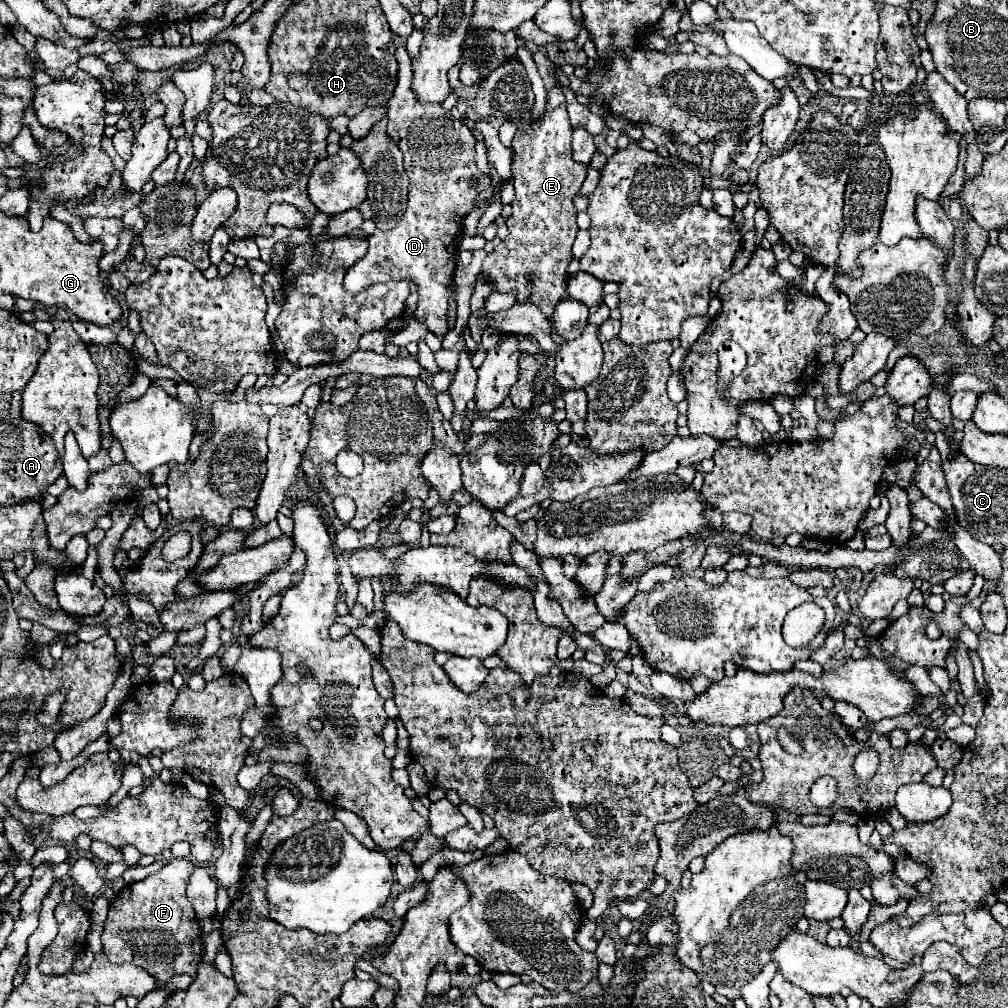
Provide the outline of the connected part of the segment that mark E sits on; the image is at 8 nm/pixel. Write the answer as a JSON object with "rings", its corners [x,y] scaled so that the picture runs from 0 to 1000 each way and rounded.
{"rings":[[[552,85],[544,89],[542,111],[538,117],[530,119],[522,129],[512,131],[508,139],[510,159],[508,159],[508,185],[512,188],[512,196],[508,200],[510,212],[502,218],[504,234],[486,250],[478,262],[478,270],[486,276],[492,290],[512,290],[514,300],[528,300],[532,302],[542,315],[548,315],[550,306],[556,298],[562,298],[562,278],[560,270],[565,262],[565,246],[569,242],[573,224],[571,224],[571,206],[567,196],[573,192],[579,177],[581,177],[581,163],[569,163],[567,151],[567,127],[562,111],[562,97],[560,91]]]}

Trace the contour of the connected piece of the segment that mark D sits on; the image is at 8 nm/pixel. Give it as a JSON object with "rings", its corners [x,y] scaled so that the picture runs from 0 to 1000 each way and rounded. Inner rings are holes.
{"rings":[[[391,36],[391,42],[395,44],[395,83],[389,99],[383,103],[383,133],[395,143],[401,155],[401,169],[407,177],[405,204],[391,228],[371,228],[365,234],[365,252],[343,270],[341,286],[347,290],[359,290],[367,282],[381,278],[411,278],[415,288],[415,306],[411,315],[435,335],[440,335],[440,331],[444,331],[444,286],[450,286],[452,248],[458,232],[458,220],[470,206],[470,196],[474,194],[472,187],[484,187],[488,181],[472,167],[472,139],[464,125],[454,121],[437,103],[427,105],[411,99],[411,91],[407,91],[409,63],[403,46],[397,44],[401,40],[403,38],[399,36]],[[470,179],[474,185],[466,187],[466,181]]]}

